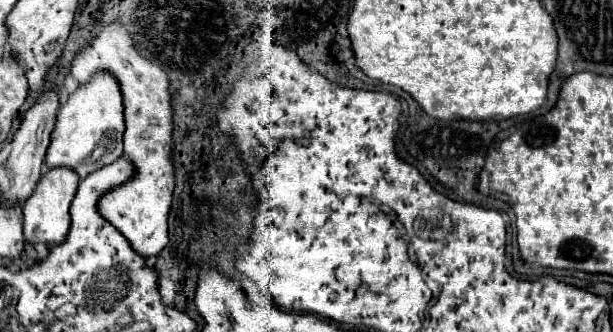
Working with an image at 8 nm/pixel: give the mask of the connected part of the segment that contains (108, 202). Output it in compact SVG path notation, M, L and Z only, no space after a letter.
M119 20L105 26L85 48L81 48L75 54L73 64L71 64L71 74L77 78L79 84L83 84L99 68L107 68L109 72L113 72L113 76L117 76L117 80L121 80L121 92L123 92L123 100L125 100L125 126L127 126L127 130L125 130L125 158L129 158L135 166L135 176L127 184L121 184L121 186L109 190L109 194L101 196L99 212L103 214L103 218L107 222L111 222L131 242L131 246L141 256L145 256L145 258L159 256L159 252L169 242L167 218L169 218L169 210L171 210L171 202L173 202L173 188L175 188L173 108L171 108L171 94L169 94L169 76L159 64L155 64L147 56L143 56L143 52L137 48L137 42L131 36L131 32Z

